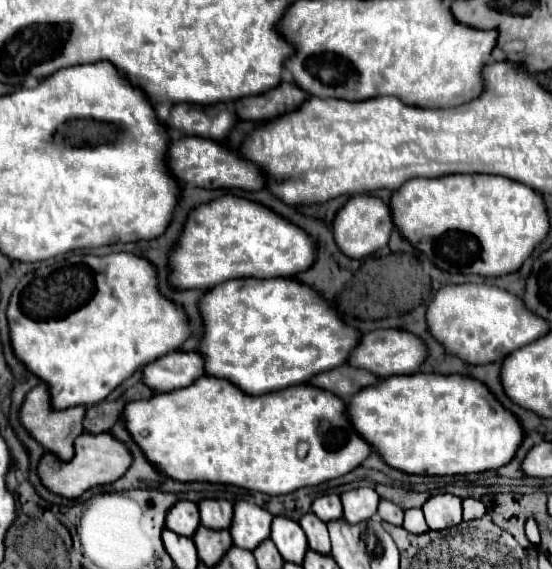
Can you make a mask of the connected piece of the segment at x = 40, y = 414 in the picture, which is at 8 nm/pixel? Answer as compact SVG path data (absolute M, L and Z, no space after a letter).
M38 384L32 388L22 404L20 420L24 428L50 452L54 452L60 460L70 460L74 454L74 440L84 432L84 418L86 418L86 406L74 406L68 410L54 410L48 384Z

